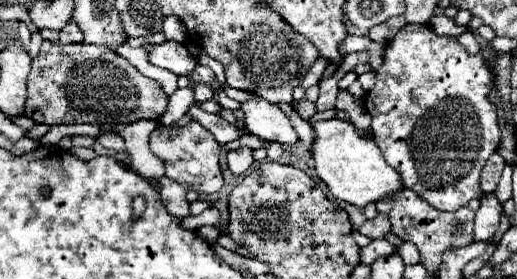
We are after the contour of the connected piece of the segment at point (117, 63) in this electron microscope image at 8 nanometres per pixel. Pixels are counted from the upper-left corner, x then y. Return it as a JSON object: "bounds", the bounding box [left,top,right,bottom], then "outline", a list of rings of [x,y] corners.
{"bounds":[25,42,169,124],"outline":[[[43,42],[39,56],[33,60],[29,78],[27,78],[27,110],[25,116],[33,118],[39,124],[101,124],[101,122],[115,122],[115,124],[131,124],[137,120],[159,120],[165,110],[169,98],[165,92],[155,84],[149,82],[139,70],[133,70],[125,58],[115,54],[105,46],[85,46],[85,44],[53,44]]]}

